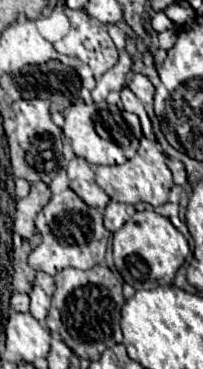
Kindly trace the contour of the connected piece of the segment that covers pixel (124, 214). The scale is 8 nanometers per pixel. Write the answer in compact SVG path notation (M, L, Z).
M111 201L105 207L103 215L105 215L105 227L111 233L115 233L117 229L121 229L129 221L129 209L127 209L127 205L125 203L117 203L117 201Z

